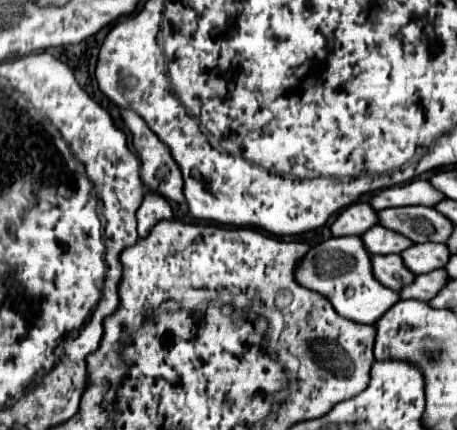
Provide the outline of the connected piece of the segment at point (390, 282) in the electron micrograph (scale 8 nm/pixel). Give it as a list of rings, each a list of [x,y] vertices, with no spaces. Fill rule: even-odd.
[[[387,254],[387,256],[371,256],[371,262],[373,262],[373,274],[375,278],[399,292],[405,284],[411,284],[413,282],[413,272],[409,272],[409,268],[405,268],[405,262],[399,258],[399,254]],[[403,276],[405,276],[405,282],[403,282]]]

